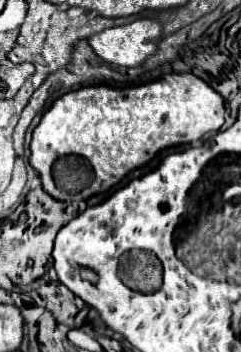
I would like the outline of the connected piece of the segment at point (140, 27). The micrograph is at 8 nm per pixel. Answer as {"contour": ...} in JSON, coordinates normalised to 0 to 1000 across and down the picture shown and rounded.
{"contour":[[[573,54],[506,77],[456,77],[390,94],[365,111],[365,128],[415,168],[456,185],[573,190],[647,145],[664,111],[672,82],[656,82],[656,60]]]}

